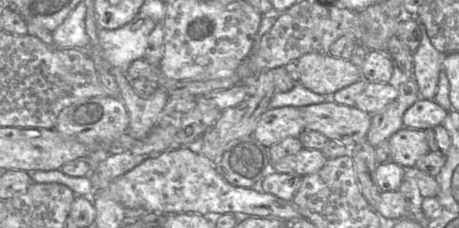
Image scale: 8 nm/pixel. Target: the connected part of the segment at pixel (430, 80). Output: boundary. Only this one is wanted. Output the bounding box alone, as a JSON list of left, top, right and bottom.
[412,20,443,99]

